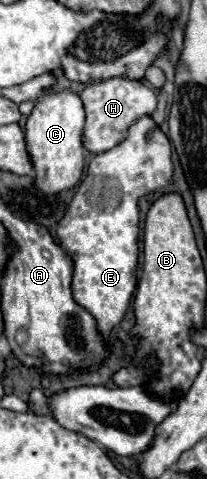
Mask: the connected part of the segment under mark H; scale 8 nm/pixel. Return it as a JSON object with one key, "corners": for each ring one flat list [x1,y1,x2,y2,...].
{"corners":[[110,78,102,82,92,82,80,94,86,108,86,128,84,128,84,148,92,154,106,152,118,146,126,136,130,124,142,116,152,116,156,110,156,94,140,80]]}

